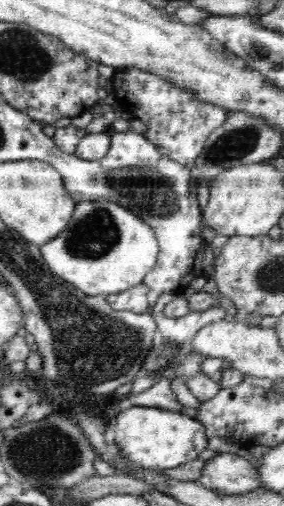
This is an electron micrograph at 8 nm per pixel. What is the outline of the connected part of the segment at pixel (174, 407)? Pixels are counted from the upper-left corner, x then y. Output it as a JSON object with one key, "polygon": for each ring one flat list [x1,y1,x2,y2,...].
{"polygon":[[161,378,157,384,154,384,141,393,131,397,128,397,127,394,124,398,129,399,132,406,155,407,181,413,182,404,179,403,167,378]]}

